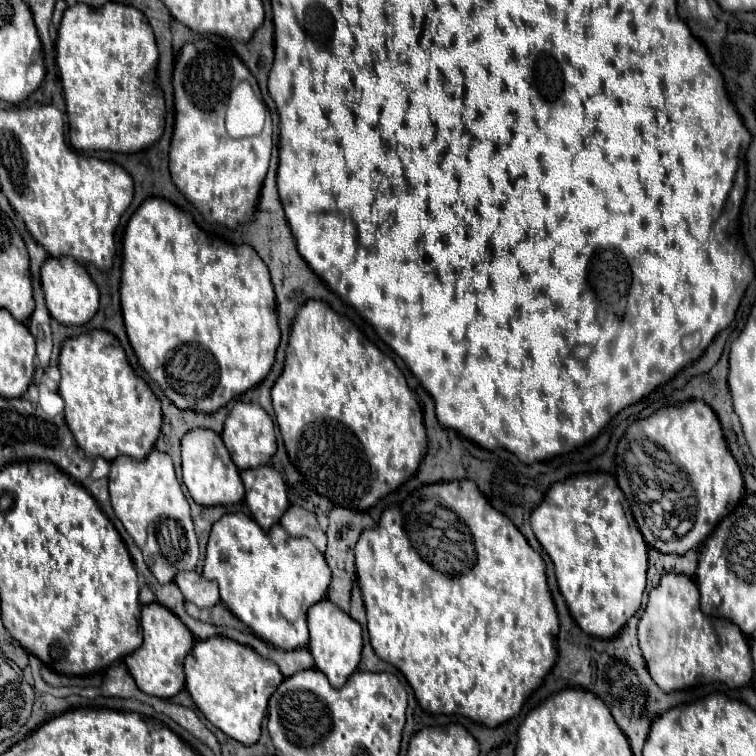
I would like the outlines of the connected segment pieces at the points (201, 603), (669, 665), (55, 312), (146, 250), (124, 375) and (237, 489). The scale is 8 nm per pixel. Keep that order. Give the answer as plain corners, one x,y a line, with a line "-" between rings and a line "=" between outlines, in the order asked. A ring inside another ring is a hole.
193,570
191,572
179,572
175,578
175,584
183,592
185,600
197,604
199,608
213,608
219,602
217,582
209,582
=
665,574
663,580
659,582
659,588
655,588
649,594
647,608
639,620
639,646
647,660
647,668
653,682
663,692
675,692
697,684
715,684
715,682
727,684
729,688
741,688
750,684
753,679
752,658
747,638
741,634
737,626
721,624
719,620
713,620
701,612
699,590
695,588
695,582
687,576
=
49,256
45,260
41,268
41,286
45,292
49,314
61,324
69,324
69,326
87,324
99,308
99,292
97,292
95,282
87,274
87,270
75,260
71,260
69,256
59,256
59,258
=
147,198
123,236
121,308
139,364
177,408
217,412
235,396
265,380
281,340
269,270
249,244
229,244
205,234
193,218
165,198
=
93,330
89,334
81,334
77,338
67,338
63,342
59,354
59,394
65,402
65,420
87,458
103,458
107,462
117,456
129,456
133,460
145,460
145,456
153,450
155,440
161,428
161,402
153,394
153,390
139,378
127,362
125,350
119,340
107,330
=
203,428
187,432
181,442
183,454
183,484
187,486
191,498
203,506
229,506
243,500
243,482
239,468
235,468
223,440
219,434

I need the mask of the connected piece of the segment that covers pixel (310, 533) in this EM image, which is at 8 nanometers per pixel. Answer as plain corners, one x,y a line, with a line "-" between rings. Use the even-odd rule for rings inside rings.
289,506
289,510
283,514
281,526
291,534
291,536
305,536
309,538
321,552
325,552
327,548
327,536
321,530
317,518
303,510
301,506

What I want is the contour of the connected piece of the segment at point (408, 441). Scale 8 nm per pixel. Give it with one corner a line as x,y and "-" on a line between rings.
307,300
291,326
285,368
271,388
273,410
293,466
311,482
317,494
335,506
365,512
389,492
395,492
419,468
427,454
423,412
397,364
374,344
361,340
357,326
321,300

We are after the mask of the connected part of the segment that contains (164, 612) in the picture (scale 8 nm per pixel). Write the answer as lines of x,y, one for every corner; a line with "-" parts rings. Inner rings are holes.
145,604
141,610
141,628
143,628
143,644
125,656
125,664
135,678
137,686
151,696
171,698
185,686
183,660
191,652
195,644
195,636
187,630
187,626
161,604

